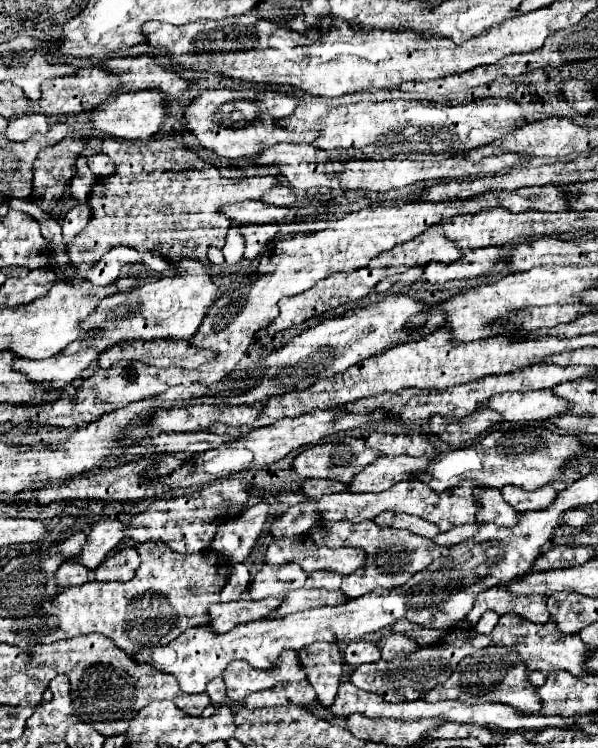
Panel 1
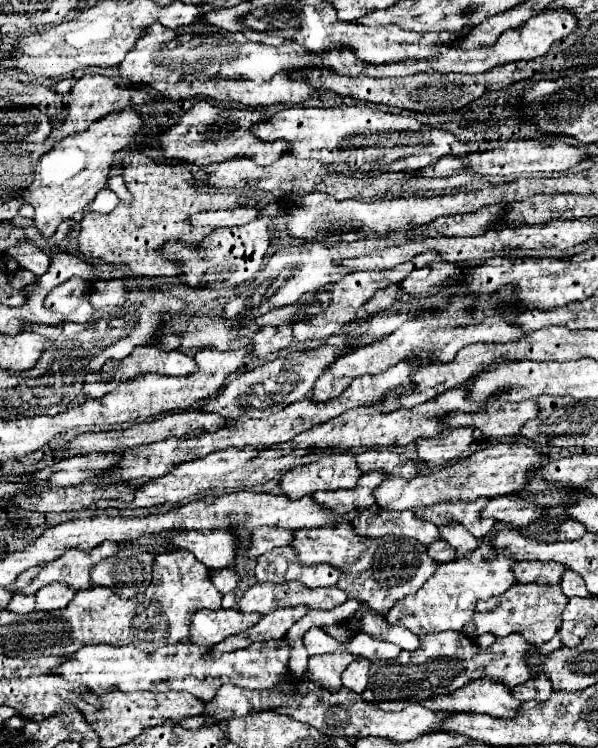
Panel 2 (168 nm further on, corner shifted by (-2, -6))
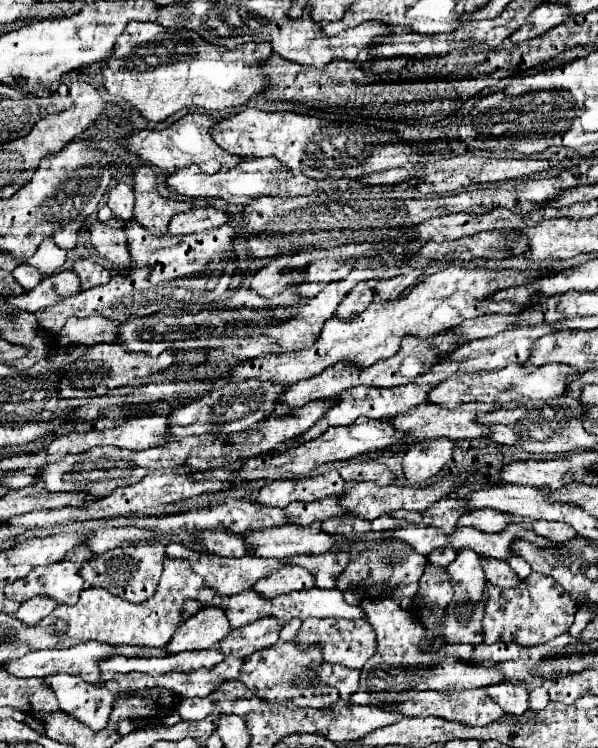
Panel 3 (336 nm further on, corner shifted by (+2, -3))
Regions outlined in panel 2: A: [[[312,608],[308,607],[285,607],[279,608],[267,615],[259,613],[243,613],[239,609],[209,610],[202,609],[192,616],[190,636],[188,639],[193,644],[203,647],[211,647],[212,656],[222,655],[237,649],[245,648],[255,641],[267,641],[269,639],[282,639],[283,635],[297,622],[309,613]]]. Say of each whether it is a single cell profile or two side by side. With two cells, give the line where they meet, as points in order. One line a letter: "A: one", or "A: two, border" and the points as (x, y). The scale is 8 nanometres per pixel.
A: two, border (262, 615), (257, 623), (245, 630), (241, 630), (237, 634), (229, 635), (211, 647)

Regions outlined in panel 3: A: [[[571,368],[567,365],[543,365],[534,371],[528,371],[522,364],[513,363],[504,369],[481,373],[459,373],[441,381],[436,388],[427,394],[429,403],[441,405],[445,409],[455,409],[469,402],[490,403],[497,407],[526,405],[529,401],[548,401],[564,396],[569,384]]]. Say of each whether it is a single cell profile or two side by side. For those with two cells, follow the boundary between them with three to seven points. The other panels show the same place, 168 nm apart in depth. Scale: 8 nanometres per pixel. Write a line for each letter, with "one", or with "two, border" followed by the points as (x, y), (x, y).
A: one

